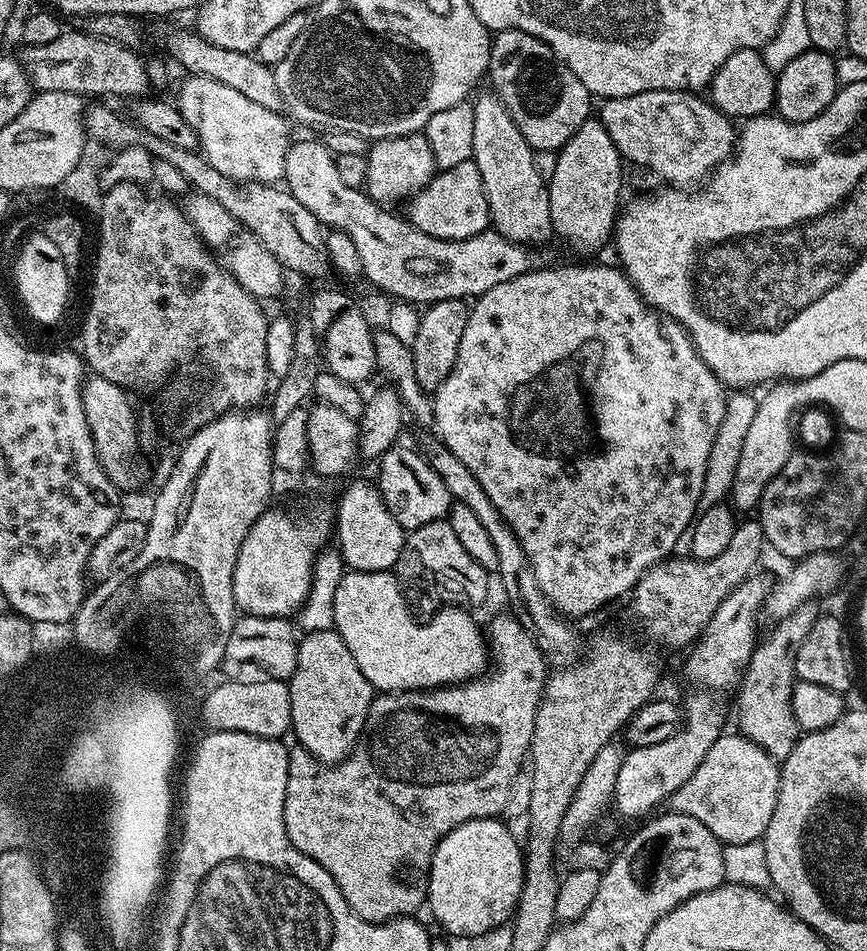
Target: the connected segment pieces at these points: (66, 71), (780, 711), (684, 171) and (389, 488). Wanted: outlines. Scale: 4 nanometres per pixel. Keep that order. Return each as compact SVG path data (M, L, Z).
M61 31L54 42L46 42L46 46L37 48L25 47L24 53L18 56L21 64L24 66L24 72L32 82L32 87L36 92L69 92L78 94L85 98L108 98L104 96L136 96L143 95L144 91L150 88L148 82L148 70L145 61L141 58L140 52L122 46L113 40L107 40L101 36L91 36L88 31L80 32Z
M809 602L798 606L794 614L771 625L768 637L765 640L763 637L752 651L748 668L744 671L744 679L738 685L740 697L736 700L736 712L740 715L739 731L773 758L788 756L801 735L792 709L792 686L798 679L796 651L800 649L806 634L810 634L818 619L818 611L816 612L814 605L815 603Z
M650 90L639 92L637 96L605 99L601 104L604 105L601 108L599 105L598 119L612 135L621 157L629 165L641 164L649 168L664 179L661 181L665 185L673 188L688 190L703 184L716 167L732 155L738 144L733 121L692 90Z
M393 446L391 450L379 457L380 473L374 477L374 483L386 502L386 510L394 514L396 521L405 530L426 526L426 522L445 519L448 509L454 503L446 483L429 466L419 451L411 452L408 448L400 447Z

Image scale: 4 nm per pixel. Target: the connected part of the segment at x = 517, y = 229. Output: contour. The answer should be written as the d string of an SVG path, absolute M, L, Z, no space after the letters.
M488 92L480 97L477 95L472 104L474 150L471 160L478 166L478 174L482 178L491 227L516 244L544 246L548 239L553 239L554 233L548 186L542 174L538 174L536 152L526 138L522 138L522 130L514 126L500 97Z

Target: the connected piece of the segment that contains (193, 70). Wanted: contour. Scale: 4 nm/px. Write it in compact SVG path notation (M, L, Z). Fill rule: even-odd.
M184 28L174 29L167 34L166 40L167 55L173 56L184 65L188 76L214 78L215 81L233 87L250 101L257 102L258 106L264 106L271 112L280 112L284 108L284 99L278 90L275 71L253 53L217 47L204 40L195 31L187 32Z

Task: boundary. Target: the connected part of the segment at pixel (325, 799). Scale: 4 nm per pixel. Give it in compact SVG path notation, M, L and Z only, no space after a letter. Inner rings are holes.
M506 614L493 615L492 625L486 628L486 636L490 641L490 660L494 665L487 674L481 674L475 680L465 680L463 684L442 688L426 688L410 692L380 692L372 701L364 723L364 731L360 733L351 756L340 760L337 764L324 764L299 746L293 747L288 753L288 777L284 799L286 834L297 850L314 858L314 862L318 862L318 866L322 866L322 870L326 870L330 878L338 882L338 890L342 890L342 898L346 898L350 910L354 910L354 914L358 914L358 918L366 922L386 924L390 920L399 920L402 916L412 916L419 908L423 909L428 898L428 871L432 865L432 855L435 854L436 847L440 845L442 838L471 820L499 817L508 807L508 800L517 783L516 775L519 774L523 764L525 767L526 757L532 746L534 718L538 714L540 701L544 699L544 681L548 679L550 672L549 669L544 669L546 656L540 651L532 632L524 624L520 625L514 617L502 615Z

